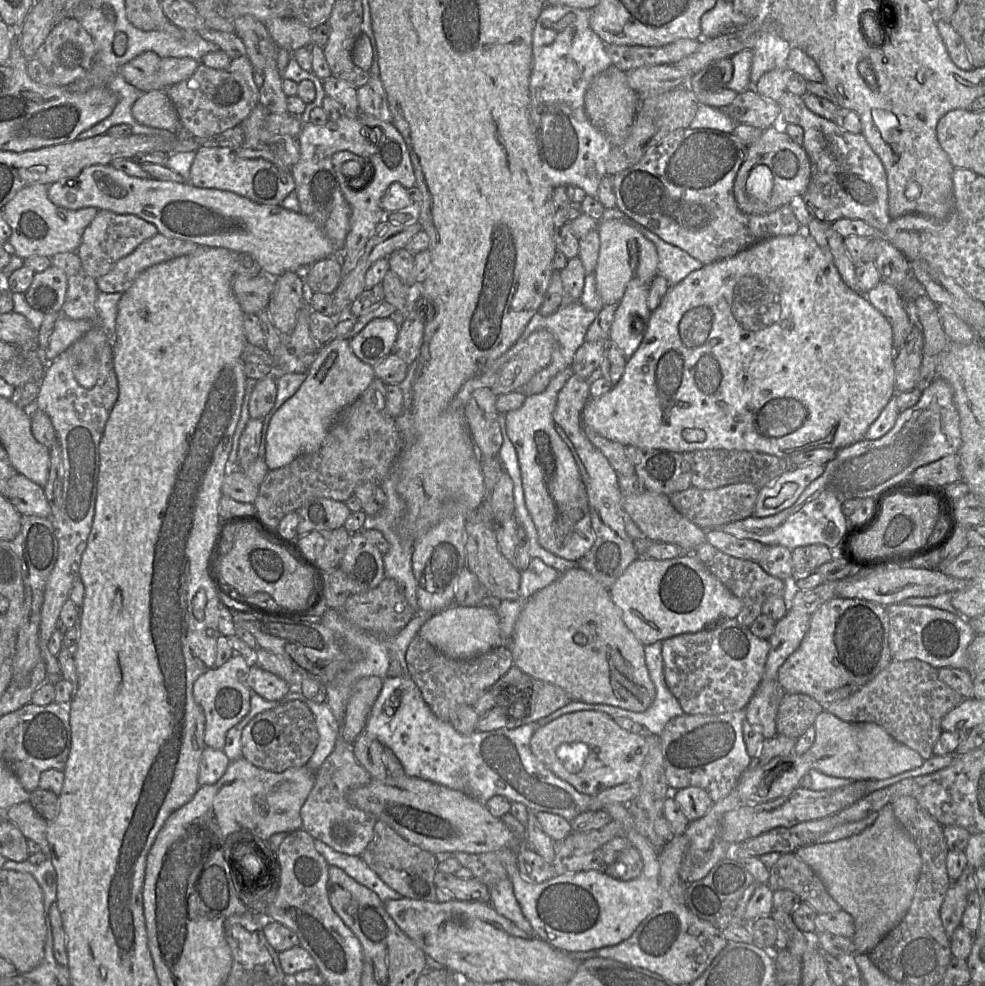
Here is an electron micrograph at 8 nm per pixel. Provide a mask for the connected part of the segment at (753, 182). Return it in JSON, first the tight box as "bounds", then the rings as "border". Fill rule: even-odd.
{"bounds":[734,160,773,201],"border":[[[757,160],[745,166],[742,163],[734,181],[734,196],[736,192],[741,190],[742,186],[746,186],[746,193],[753,199],[766,201],[773,188],[773,177],[770,169],[765,165],[758,165]]]}

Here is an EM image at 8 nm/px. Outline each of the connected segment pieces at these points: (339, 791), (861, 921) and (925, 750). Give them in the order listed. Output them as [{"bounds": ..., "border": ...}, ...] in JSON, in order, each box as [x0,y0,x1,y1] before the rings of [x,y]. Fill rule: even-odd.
[{"bounds":[301,735,377,856],"border":[[[338,735],[334,750],[317,770],[315,784],[301,808],[302,829],[338,852],[361,856],[373,838],[377,819],[373,814],[351,805],[347,792],[368,784],[371,779],[355,758],[353,743]]]},{"bounds":[794,804,921,954],"border":[[[892,804],[885,805],[877,819],[866,829],[835,842],[799,847],[794,854],[808,864],[822,880],[829,895],[850,914],[855,923],[852,938],[857,953],[868,954],[906,915],[910,908],[921,871],[919,849],[910,834],[897,821]]]},{"bounds":[824,659,964,760],"border":[[[912,659],[894,661],[853,694],[824,707],[845,722],[872,722],[881,726],[897,742],[915,750],[928,760],[943,732],[943,717],[964,698],[942,682],[938,669],[926,662]]]}]

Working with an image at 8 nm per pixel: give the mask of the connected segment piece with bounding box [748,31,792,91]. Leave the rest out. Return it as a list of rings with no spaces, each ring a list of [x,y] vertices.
[[[775,32],[759,33],[753,48],[754,57],[748,90],[756,91],[758,80],[766,72],[787,68],[787,60],[791,49],[790,43]]]

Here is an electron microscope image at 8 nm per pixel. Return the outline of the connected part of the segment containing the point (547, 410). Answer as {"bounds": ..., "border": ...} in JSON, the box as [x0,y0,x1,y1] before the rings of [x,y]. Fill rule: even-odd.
{"bounds":[504,366,595,561],"border":[[[571,366],[565,368],[551,379],[543,392],[527,395],[523,405],[505,413],[504,419],[508,437],[517,452],[525,505],[540,546],[562,559],[578,561],[592,548],[595,533],[591,526],[586,486],[573,454],[558,434],[553,419],[558,393],[573,374]]]}

